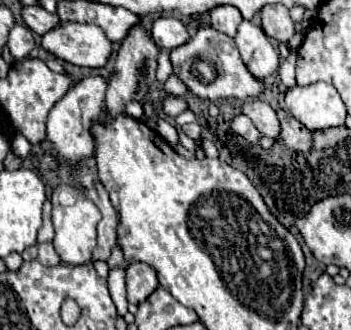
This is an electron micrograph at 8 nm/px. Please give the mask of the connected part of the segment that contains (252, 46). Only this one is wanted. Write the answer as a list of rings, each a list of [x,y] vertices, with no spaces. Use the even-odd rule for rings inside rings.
[[[243,20],[237,28],[235,44],[241,52],[245,66],[255,78],[263,80],[277,70],[279,54],[273,48],[271,40],[265,36],[261,26],[253,24],[251,20]]]

